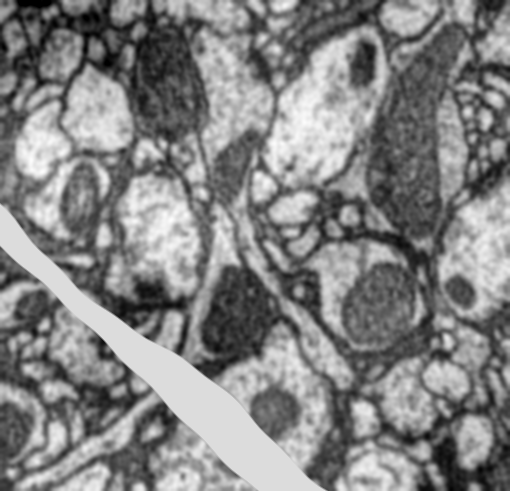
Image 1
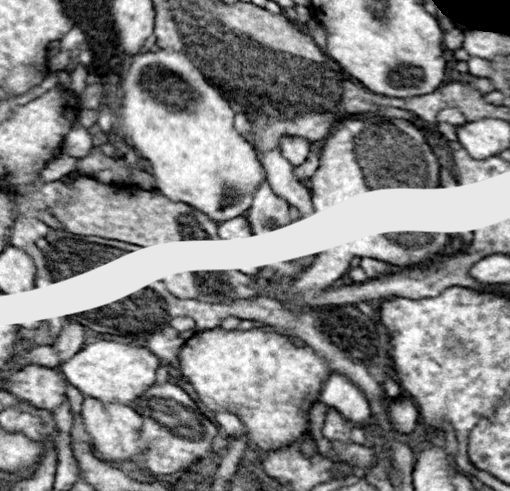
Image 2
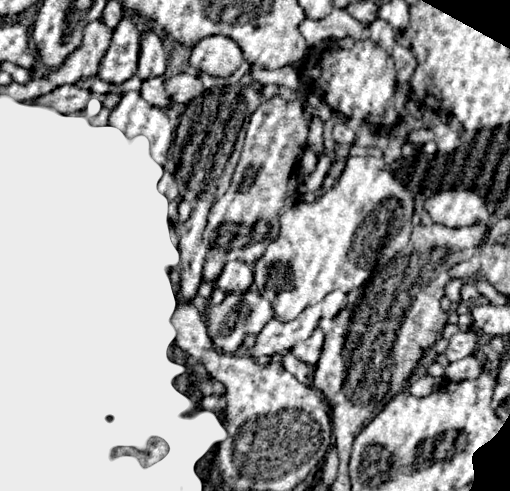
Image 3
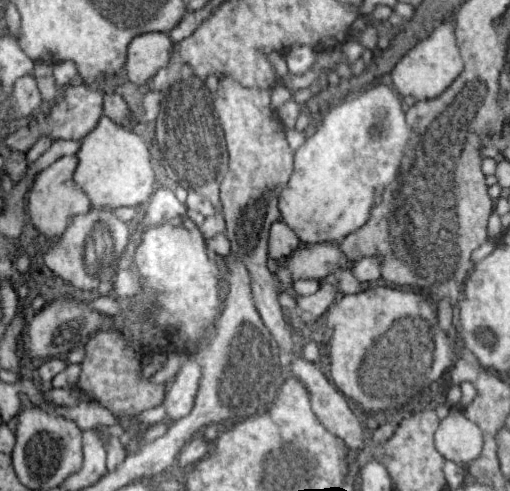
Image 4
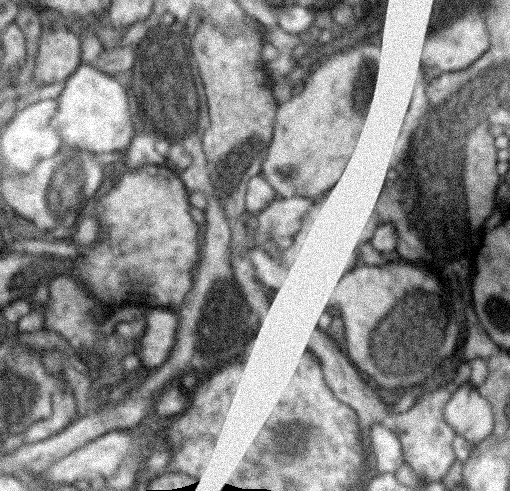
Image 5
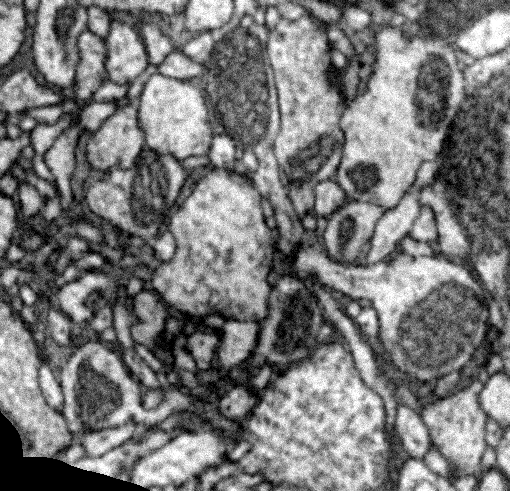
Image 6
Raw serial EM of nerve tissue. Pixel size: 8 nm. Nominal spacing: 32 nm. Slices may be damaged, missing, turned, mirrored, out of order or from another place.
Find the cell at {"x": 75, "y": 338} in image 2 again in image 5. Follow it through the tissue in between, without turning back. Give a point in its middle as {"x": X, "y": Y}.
{"x": 118, "y": 60}

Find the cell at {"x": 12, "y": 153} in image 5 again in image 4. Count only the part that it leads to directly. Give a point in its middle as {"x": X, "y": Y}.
{"x": 53, "y": 201}

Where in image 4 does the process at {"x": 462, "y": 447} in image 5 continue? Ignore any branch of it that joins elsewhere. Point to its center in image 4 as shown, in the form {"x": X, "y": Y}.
{"x": 454, "y": 473}

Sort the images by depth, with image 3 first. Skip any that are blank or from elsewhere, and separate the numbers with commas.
3, 6, 2, 5, 1, 4

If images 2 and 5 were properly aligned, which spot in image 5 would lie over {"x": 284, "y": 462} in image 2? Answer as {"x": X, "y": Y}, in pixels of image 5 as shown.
{"x": 69, "y": 297}

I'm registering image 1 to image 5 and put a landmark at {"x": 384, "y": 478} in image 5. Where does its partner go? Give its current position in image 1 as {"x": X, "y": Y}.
{"x": 362, "y": 443}

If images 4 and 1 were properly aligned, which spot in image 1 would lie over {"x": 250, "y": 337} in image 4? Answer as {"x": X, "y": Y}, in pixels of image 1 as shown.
{"x": 235, "y": 282}

